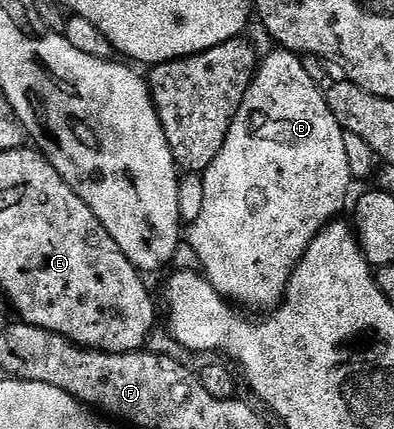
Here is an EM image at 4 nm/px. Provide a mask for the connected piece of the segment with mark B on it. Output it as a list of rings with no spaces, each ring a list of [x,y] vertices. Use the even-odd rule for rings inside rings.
[[[275,48],[275,51],[268,56],[267,59],[262,59],[261,65],[255,71],[255,78],[251,81],[250,88],[245,92],[245,100],[241,100],[241,108],[237,108],[237,116],[233,116],[233,124],[229,128],[229,132],[225,136],[225,144],[221,148],[221,152],[217,152],[217,160],[213,160],[213,164],[209,164],[209,168],[204,170],[203,173],[203,183],[205,184],[205,205],[201,208],[201,216],[197,216],[195,222],[190,223],[189,229],[191,230],[185,234],[185,239],[189,244],[193,246],[195,252],[197,252],[197,257],[201,264],[202,273],[205,275],[207,281],[212,282],[215,286],[216,292],[221,295],[222,298],[227,299],[228,302],[234,304],[236,307],[243,308],[242,306],[248,306],[251,310],[263,310],[259,312],[270,312],[275,309],[283,300],[283,295],[287,293],[287,281],[290,280],[292,272],[295,271],[295,266],[301,260],[301,256],[307,251],[307,248],[311,241],[317,237],[324,229],[328,226],[330,222],[336,221],[340,217],[339,214],[343,210],[343,205],[347,202],[347,193],[351,190],[351,185],[353,185],[353,179],[351,173],[349,172],[349,156],[345,156],[345,136],[344,129],[339,125],[339,121],[333,116],[333,112],[329,108],[327,103],[327,95],[321,89],[321,87],[313,80],[313,76],[309,76],[309,72],[305,72],[303,67],[303,58],[300,55],[282,48]]]

